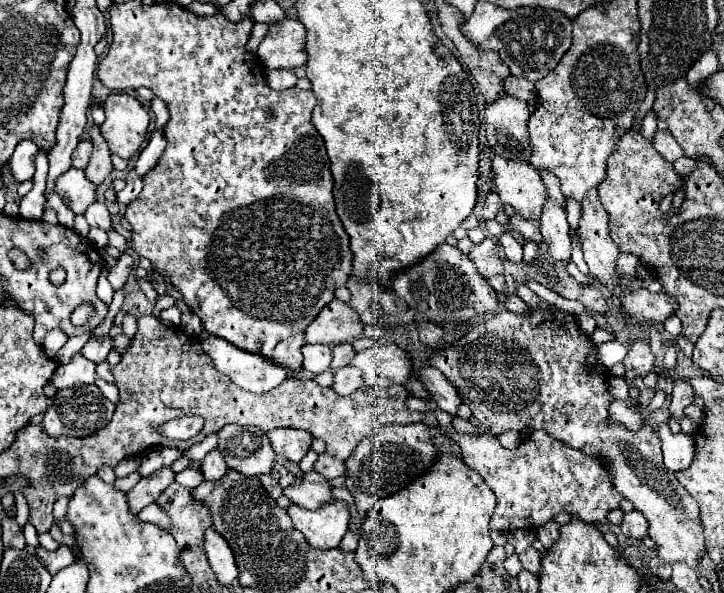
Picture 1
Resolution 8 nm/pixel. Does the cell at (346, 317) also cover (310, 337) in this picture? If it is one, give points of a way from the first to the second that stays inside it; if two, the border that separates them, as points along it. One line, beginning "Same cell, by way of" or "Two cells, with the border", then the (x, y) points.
Same cell, by way of (328, 329)

